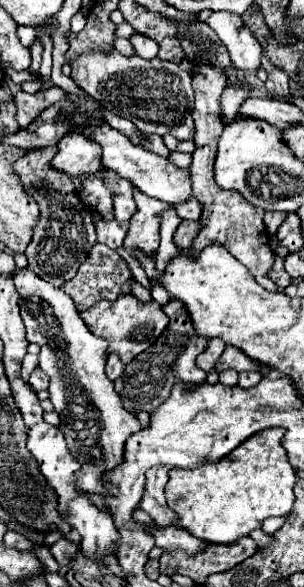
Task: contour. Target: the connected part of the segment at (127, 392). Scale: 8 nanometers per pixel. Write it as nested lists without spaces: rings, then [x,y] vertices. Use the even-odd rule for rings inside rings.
[[[171,298],[163,306],[163,312],[169,316],[169,324],[167,324],[165,332],[157,338],[153,348],[149,348],[141,356],[137,356],[125,368],[125,372],[115,380],[115,390],[121,396],[123,406],[127,410],[131,410],[131,412],[135,412],[137,408],[153,412],[153,408],[161,406],[169,398],[171,386],[175,382],[179,382],[181,378],[185,380],[185,384],[201,384],[201,382],[205,382],[205,372],[197,368],[195,358],[197,358],[197,354],[201,354],[205,350],[207,338],[199,336],[195,332],[193,322],[189,318],[189,312],[185,310],[185,306],[177,298]]]

